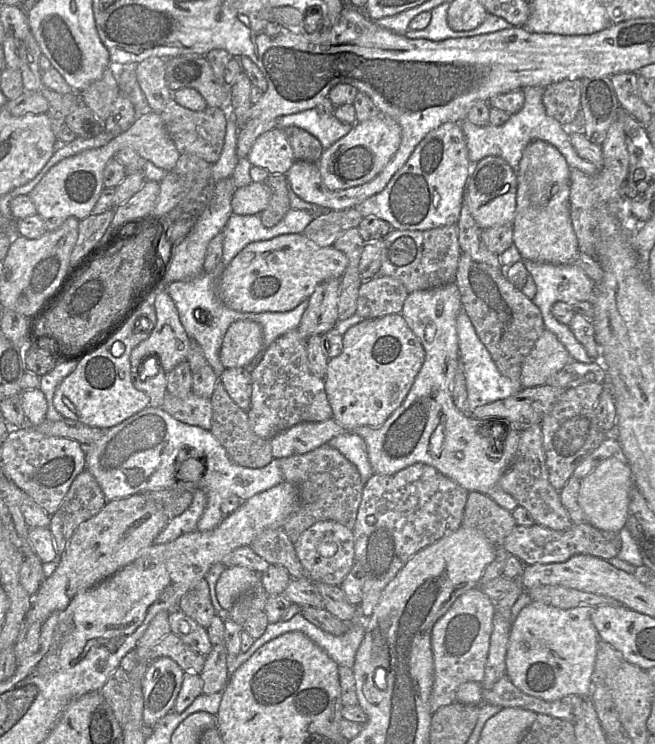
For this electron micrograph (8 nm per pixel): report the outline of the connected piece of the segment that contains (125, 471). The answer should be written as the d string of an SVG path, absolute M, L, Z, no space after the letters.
M150 405L122 423L104 430L97 441L87 445L85 469L96 479L108 502L175 485L178 482L175 461L182 450L203 455L199 460L204 463L204 473L198 481L197 489L205 493L207 504L197 523L199 531L209 531L220 524L224 518L220 507L228 497L236 496L241 501L247 501L284 481L279 459L273 459L258 469L240 466L229 458L224 447L210 431L185 424L164 409Z

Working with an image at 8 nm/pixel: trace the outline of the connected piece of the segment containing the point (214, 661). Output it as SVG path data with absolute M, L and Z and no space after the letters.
M224 644L212 647L200 673L202 694L222 692L228 682L227 652Z

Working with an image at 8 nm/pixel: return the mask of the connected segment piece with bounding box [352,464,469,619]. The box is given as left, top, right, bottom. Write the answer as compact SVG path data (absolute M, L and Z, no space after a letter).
M413 464L392 475L374 474L363 485L361 502L352 528L355 562L359 562L365 572L362 601L358 606L363 619L371 616L383 589L414 554L461 527L468 495L469 492L454 480L426 464Z

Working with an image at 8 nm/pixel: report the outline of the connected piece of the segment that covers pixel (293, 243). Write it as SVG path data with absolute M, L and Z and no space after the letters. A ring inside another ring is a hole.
M302 233L283 234L246 245L221 271L218 293L228 307L238 312L286 312L309 299L322 282L341 279L347 266L347 256L333 246L320 247Z

